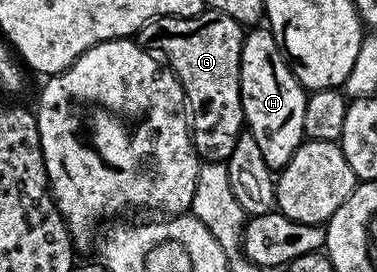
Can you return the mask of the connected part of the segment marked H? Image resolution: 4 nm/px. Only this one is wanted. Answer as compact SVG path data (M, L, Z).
M255 26L244 35L241 50L241 106L246 131L261 149L261 158L272 170L286 166L305 139L305 102L308 93L287 65L270 27Z

